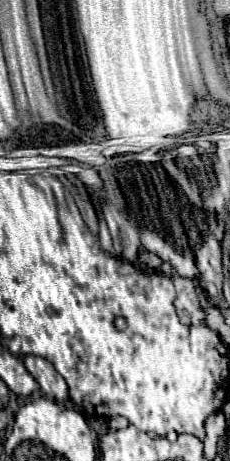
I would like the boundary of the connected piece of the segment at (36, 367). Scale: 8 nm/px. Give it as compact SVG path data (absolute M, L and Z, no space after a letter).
M23 356L23 362L25 362L25 368L29 370L29 374L39 382L41 390L57 400L57 402L65 402L69 398L69 392L67 392L67 384L63 380L63 376L53 368L51 362L47 362L45 358L39 358L39 356Z

